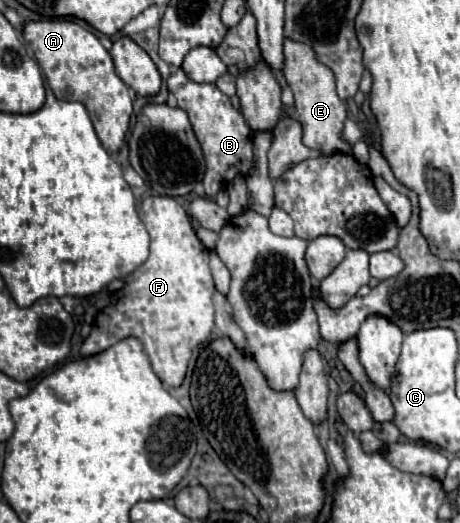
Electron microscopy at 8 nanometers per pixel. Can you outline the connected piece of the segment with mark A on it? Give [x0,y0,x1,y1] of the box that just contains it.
[23,18,133,152]

